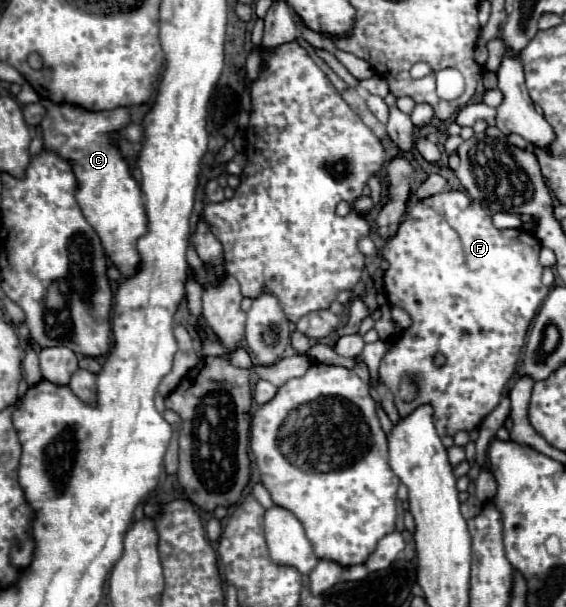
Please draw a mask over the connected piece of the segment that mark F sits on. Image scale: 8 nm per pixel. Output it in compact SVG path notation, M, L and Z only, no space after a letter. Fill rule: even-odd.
M439 192L431 198L425 198L425 200L419 200L415 206L409 208L409 218L405 218L405 222L401 224L401 230L397 230L397 238L393 238L393 242L389 242L389 246L383 246L383 258L389 262L389 268L385 272L385 288L387 288L387 300L393 304L393 306L399 306L403 310L409 312L411 320L413 320L413 326L409 330L403 330L395 340L393 340L393 346L391 350L385 354L385 358L381 360L381 366L379 366L379 380L395 394L395 404L397 404L397 410L399 414L409 414L409 410L413 410L413 406L419 406L421 402L429 402L435 410L433 418L435 418L435 426L437 426L437 432L441 436L453 436L455 432L459 430L473 430L475 426L479 426L483 422L483 418L493 412L493 408L501 402L501 392L505 388L505 384L509 382L509 378L513 376L515 372L515 366L517 366L517 352L523 348L525 344L525 336L527 336L527 330L529 330L529 324L531 320L535 318L537 310L541 308L541 302L547 298L549 294L549 288L541 284L541 272L543 272L543 266L539 264L539 252L541 252L541 244L537 242L537 236L529 230L499 230L493 226L491 222L491 214L479 204L479 202L473 202L465 192ZM441 352L447 362L443 368L437 368L433 364L433 356ZM403 380L411 380L415 386L417 386L417 396L415 400L411 402L403 402L403 398L399 396L399 384Z

